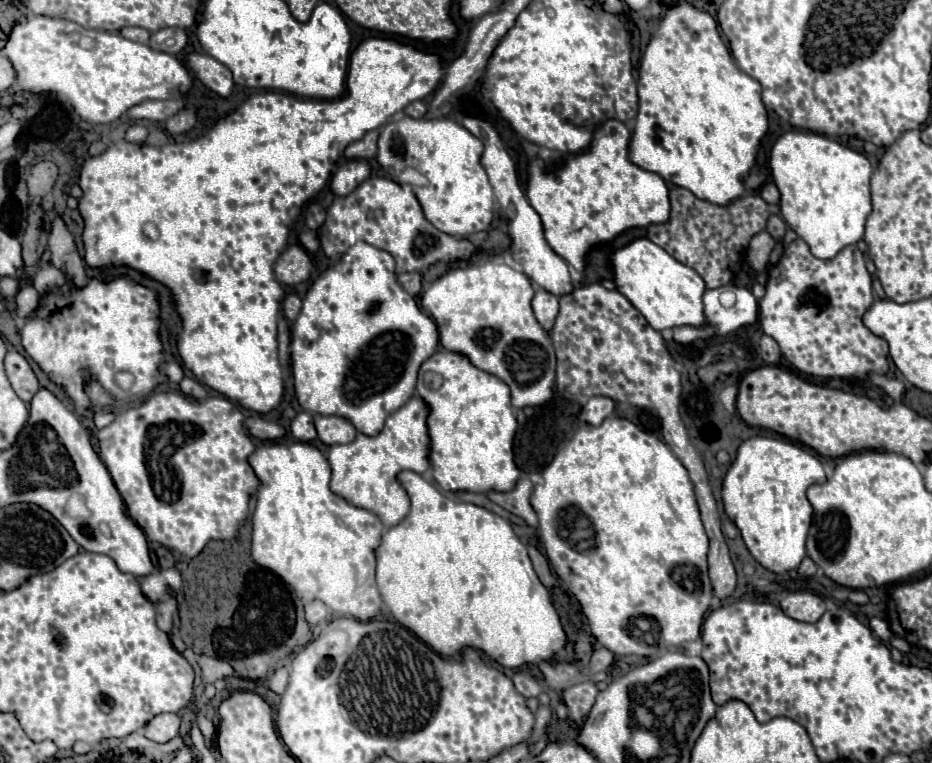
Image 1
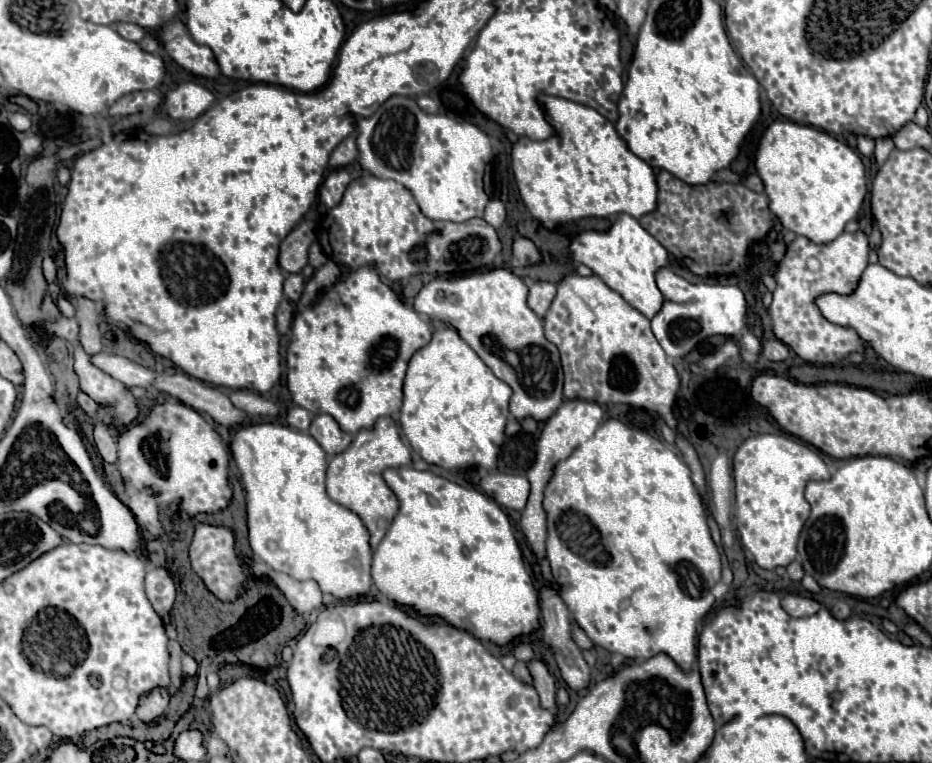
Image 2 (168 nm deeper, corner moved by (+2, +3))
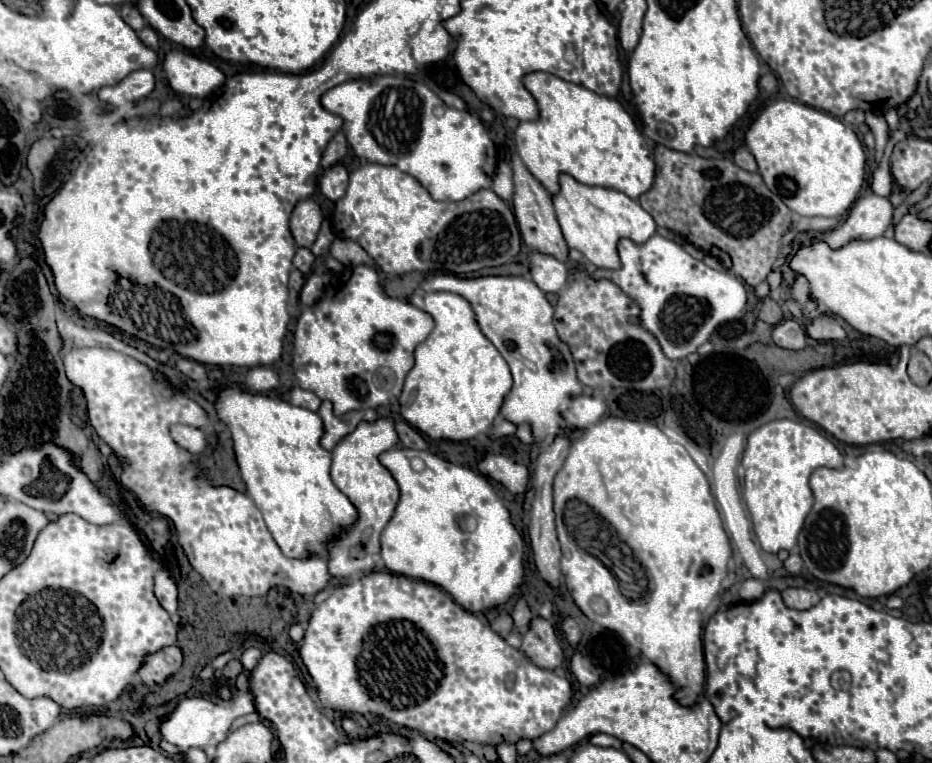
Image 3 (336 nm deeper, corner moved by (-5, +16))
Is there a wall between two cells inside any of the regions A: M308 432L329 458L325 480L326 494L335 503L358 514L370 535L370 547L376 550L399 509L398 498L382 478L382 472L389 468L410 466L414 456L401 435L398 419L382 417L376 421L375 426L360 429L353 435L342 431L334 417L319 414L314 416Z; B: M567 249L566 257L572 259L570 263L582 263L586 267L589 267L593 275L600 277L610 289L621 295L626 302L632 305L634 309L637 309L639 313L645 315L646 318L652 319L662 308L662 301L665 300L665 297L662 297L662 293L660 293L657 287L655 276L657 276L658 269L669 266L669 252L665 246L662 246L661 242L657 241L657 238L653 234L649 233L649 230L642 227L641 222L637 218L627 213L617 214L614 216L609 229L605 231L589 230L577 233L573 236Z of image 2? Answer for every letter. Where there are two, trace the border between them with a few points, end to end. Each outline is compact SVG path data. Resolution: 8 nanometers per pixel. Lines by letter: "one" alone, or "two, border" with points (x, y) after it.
A: two, border (354, 435), (349, 445), (329, 458)
B: one

